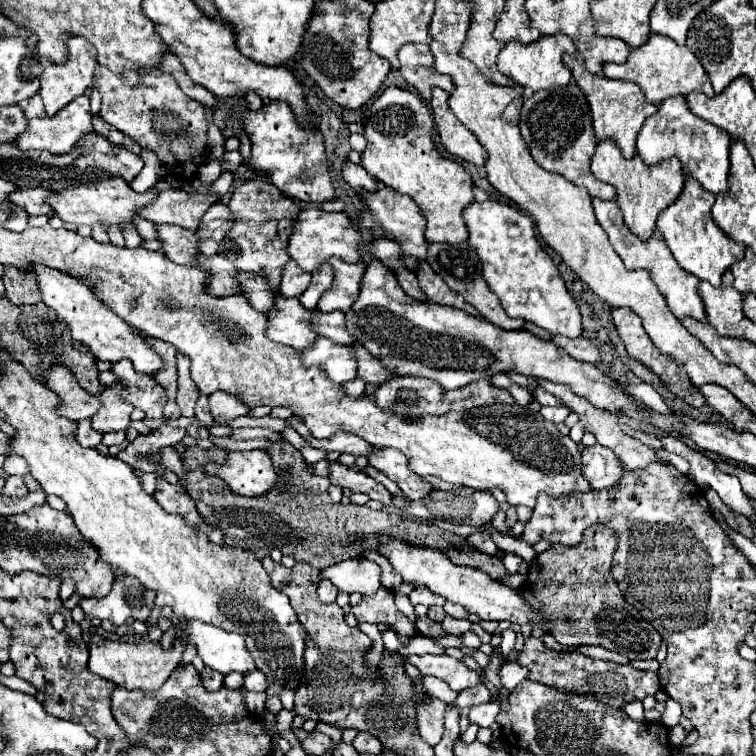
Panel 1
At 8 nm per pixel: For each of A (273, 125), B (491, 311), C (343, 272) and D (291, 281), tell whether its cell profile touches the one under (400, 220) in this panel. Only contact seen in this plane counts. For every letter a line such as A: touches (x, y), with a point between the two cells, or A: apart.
A: apart
B: touches (427, 252)
C: apart
D: apart

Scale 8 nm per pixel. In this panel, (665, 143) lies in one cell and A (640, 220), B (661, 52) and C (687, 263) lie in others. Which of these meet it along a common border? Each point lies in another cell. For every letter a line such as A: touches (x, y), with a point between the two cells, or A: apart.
A: touches (661, 161)
B: touches (672, 96)
C: touches (699, 184)

